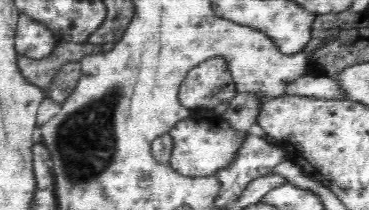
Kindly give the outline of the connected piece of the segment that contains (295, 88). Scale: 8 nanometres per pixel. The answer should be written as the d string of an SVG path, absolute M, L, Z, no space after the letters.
M308 74L289 82L285 94L327 100L344 98L343 89L339 89L339 84L333 78L313 77Z

